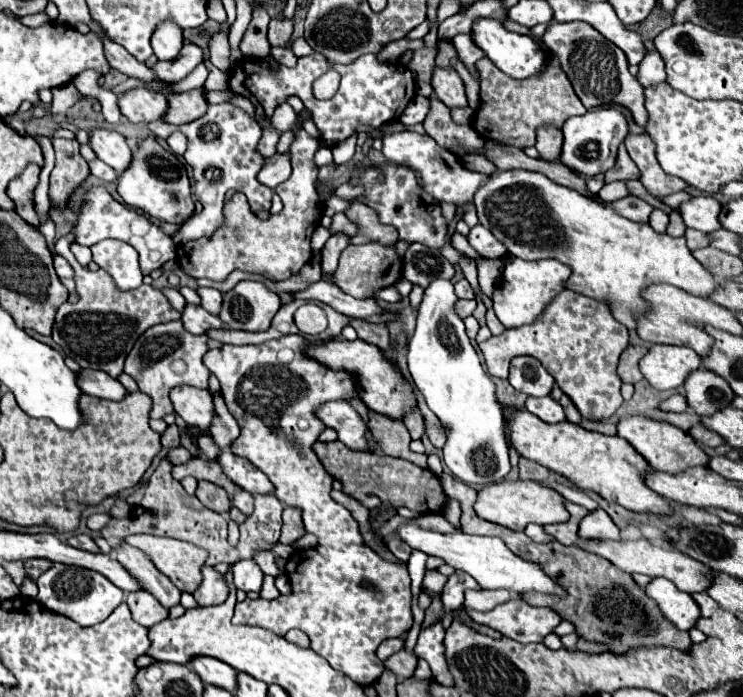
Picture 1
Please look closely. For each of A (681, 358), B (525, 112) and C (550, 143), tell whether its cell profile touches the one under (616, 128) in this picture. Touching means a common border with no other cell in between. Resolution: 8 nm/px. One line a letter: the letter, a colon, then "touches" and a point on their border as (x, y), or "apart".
A: apart
B: touches (573, 116)
C: touches (561, 144)

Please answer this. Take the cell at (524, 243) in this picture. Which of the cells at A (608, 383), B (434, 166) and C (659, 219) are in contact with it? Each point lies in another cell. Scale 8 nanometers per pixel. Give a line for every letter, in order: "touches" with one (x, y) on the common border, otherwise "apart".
A: touches (592, 298)
B: touches (477, 188)
C: touches (655, 230)

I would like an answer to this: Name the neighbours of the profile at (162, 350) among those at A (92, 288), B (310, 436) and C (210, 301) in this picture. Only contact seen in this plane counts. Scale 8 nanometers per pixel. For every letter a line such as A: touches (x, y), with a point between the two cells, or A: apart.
A: touches (140, 337)
B: touches (204, 363)
C: apart

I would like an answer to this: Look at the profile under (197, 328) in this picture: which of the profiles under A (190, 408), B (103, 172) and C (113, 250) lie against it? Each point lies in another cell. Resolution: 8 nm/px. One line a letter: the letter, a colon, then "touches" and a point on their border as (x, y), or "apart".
A: apart
B: apart
C: apart

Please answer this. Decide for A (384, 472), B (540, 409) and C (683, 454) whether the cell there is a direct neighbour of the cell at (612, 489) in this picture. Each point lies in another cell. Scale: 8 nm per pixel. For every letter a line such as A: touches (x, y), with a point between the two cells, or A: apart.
A: apart
B: touches (540, 418)
C: touches (634, 450)

